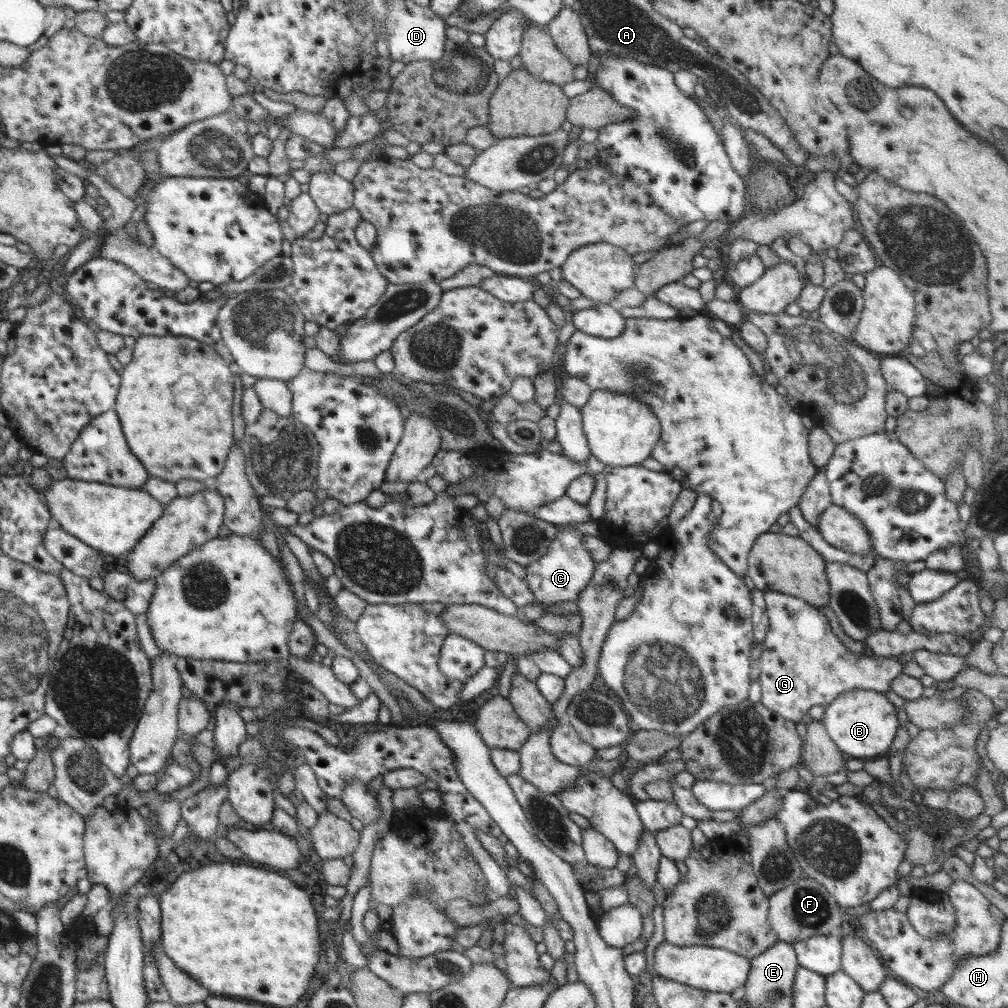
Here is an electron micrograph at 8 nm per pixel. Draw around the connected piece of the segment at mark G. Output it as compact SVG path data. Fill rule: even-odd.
M766 592L766 612L770 619L770 631L763 640L764 652L760 656L761 703L772 712L780 714L785 720L800 722L804 714L814 705L830 704L839 694L849 690L864 689L886 692L890 683L902 673L903 665L897 658L867 656L865 653L851 652L842 640L832 633L828 618L820 608L807 604L801 599L776 592Z

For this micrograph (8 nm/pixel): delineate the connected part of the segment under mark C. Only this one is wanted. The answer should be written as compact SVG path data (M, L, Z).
M571 524L557 525L557 537L547 546L544 556L534 565L526 567L528 586L535 601L546 607L557 602L578 602L580 592L588 586L592 578L596 562L587 553L583 545L583 533L578 532Z

